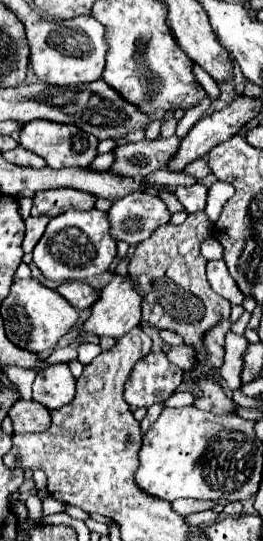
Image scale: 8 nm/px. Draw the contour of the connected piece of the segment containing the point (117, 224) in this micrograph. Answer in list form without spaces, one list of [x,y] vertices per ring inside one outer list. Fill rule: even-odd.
[[[133,192],[131,196],[119,198],[107,210],[111,224],[111,236],[123,240],[129,246],[147,240],[161,224],[169,220],[169,210],[157,194]]]

